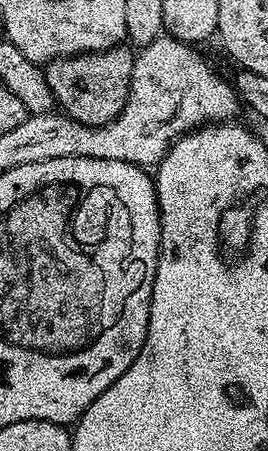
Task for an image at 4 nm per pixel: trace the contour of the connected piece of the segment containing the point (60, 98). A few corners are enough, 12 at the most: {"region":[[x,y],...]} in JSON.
{"region":[[106,53],[56,57],[44,78],[65,117],[115,121],[135,62]]}

